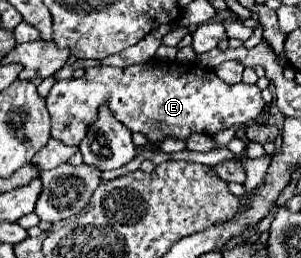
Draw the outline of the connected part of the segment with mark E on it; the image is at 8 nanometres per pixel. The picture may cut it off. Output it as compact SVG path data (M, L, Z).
M147 62L127 68L95 66L87 68L81 78L55 82L47 96L47 110L51 118L51 136L79 146L91 124L97 122L99 108L107 104L111 114L131 132L141 132L149 142L163 142L165 138L187 140L191 134L217 134L227 128L247 124L261 114L265 102L261 90L253 84L225 84L209 68L197 64Z

